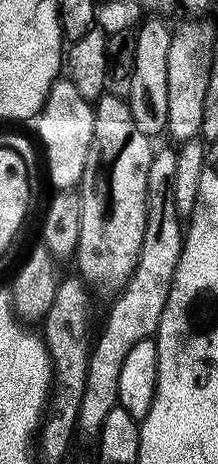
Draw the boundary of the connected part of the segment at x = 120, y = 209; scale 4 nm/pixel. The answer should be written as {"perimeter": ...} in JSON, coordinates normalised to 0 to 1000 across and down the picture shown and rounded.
{"perimeter":[[[477,200],[431,216],[427,228],[427,313],[358,405],[372,511],[353,519],[335,567],[362,573],[358,591],[440,638],[523,640],[596,606],[665,519],[674,401],[702,315],[683,293],[628,278],[601,228],[560,203]]]}

